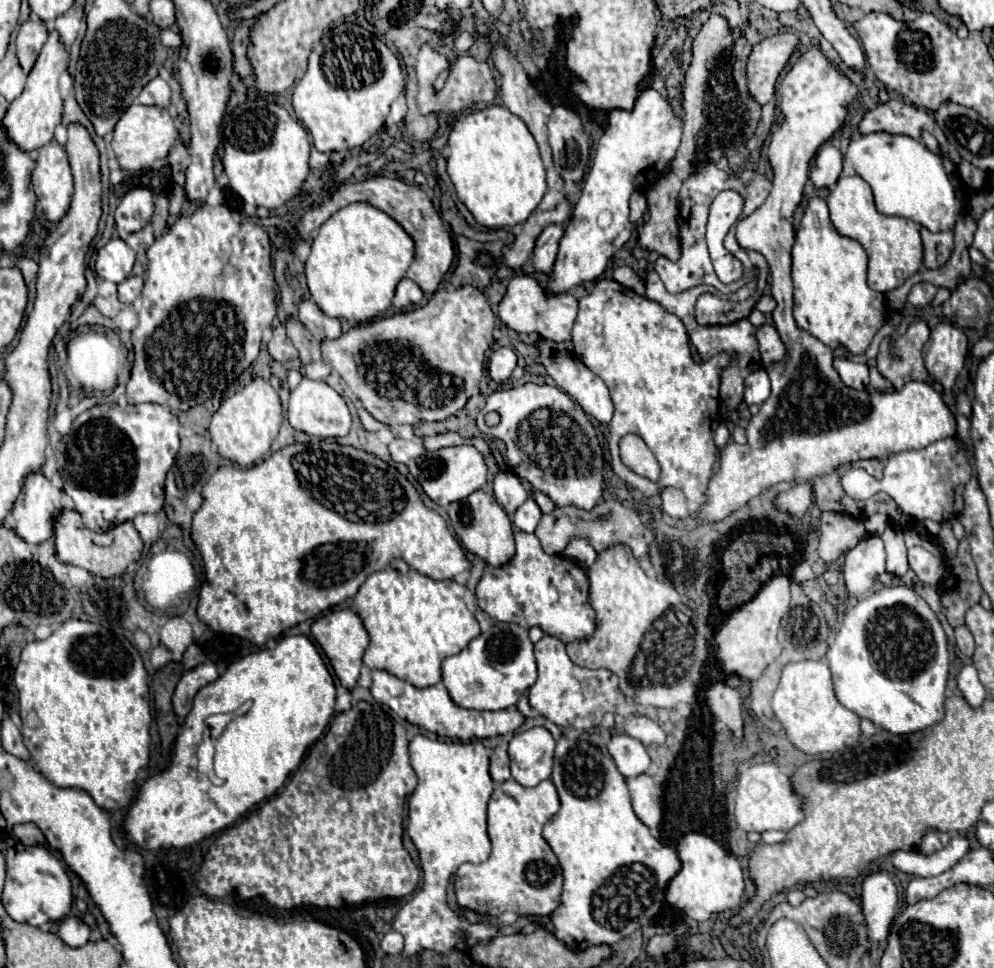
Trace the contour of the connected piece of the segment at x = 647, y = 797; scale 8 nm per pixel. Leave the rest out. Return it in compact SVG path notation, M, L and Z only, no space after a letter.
M642 773L640 777L630 777L626 779L630 797L632 797L632 807L638 815L638 819L650 827L650 831L656 835L658 825L662 819L662 793L656 787L652 775Z

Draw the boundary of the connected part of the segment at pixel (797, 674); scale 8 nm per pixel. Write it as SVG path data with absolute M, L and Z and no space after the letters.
M824 661L788 663L782 671L780 685L772 697L772 709L776 713L776 719L782 723L788 741L808 755L840 751L858 743L862 735L860 717L840 705L840 701L836 699L830 669Z

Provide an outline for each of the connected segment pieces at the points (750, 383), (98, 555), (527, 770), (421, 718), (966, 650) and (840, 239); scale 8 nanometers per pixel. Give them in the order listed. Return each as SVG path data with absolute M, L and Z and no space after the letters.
M764 369L760 371L754 371L746 377L744 381L744 401L750 405L750 403L764 403L770 395L770 379L766 375Z
M66 509L66 511L60 513L56 529L54 529L54 543L56 543L56 553L64 563L88 569L94 575L116 577L116 575L122 575L126 571L126 567L132 561L138 561L140 555L142 555L142 539L138 535L136 527L130 521L124 521L122 525L114 527L114 531L108 539L104 539L104 535L102 535L102 539L92 539L96 535L94 533L86 535L86 533L90 533L90 531L82 527L80 515L76 511Z
M532 727L516 733L510 741L512 777L524 787L536 787L552 775L556 739L544 727Z
M374 671L372 673L372 695L378 703L386 703L392 707L392 711L402 719L406 719L412 725L424 727L432 733L438 733L442 737L452 737L460 741L472 741L472 739L486 739L486 737L498 737L506 733L514 733L522 723L524 715L516 707L508 707L502 711L468 711L452 703L448 691L444 685L432 685L426 689L416 689L410 683L386 673L386 671Z
M956 627L954 633L956 633L956 645L958 645L960 653L966 655L966 657L972 657L972 653L974 653L974 637L968 631L968 627Z
M812 197L792 247L794 321L800 329L820 339L832 351L846 349L864 355L878 329L888 319L886 295L866 285L866 251L850 237L840 235L830 217L826 201Z

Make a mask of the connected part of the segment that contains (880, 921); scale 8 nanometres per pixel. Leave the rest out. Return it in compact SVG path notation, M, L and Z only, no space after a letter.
M872 873L862 883L862 913L870 943L884 943L896 915L898 893L888 873Z

